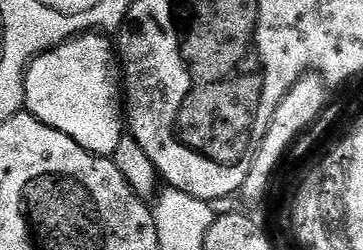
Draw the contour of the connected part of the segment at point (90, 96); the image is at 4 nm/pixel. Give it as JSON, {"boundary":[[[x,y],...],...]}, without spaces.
{"boundary":[[[90,31],[70,37],[48,53],[30,61],[25,73],[24,108],[47,127],[63,131],[79,147],[97,157],[112,158],[127,125],[123,120],[123,81],[119,76],[119,58],[108,36]]]}

